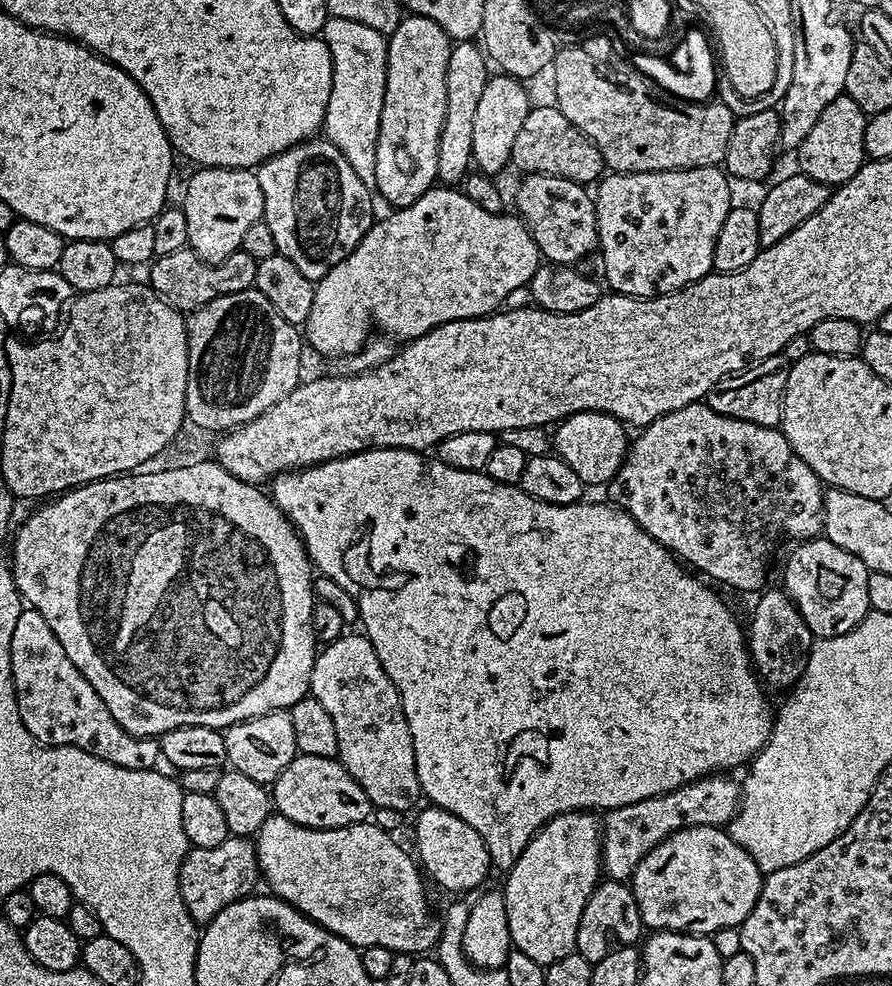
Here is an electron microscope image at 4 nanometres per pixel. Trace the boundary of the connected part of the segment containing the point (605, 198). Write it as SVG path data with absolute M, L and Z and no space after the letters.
M719 167L679 168L669 172L612 172L595 185L598 257L604 263L602 280L621 296L665 296L693 284L713 271L718 230L734 206L729 177Z

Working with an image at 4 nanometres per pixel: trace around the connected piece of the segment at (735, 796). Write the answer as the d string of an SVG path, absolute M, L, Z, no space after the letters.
M731 775L704 776L661 796L605 811L602 816L602 868L607 879L631 881L638 862L642 862L642 858L646 858L654 846L678 830L690 826L718 828L729 824L740 808L742 788L728 776Z

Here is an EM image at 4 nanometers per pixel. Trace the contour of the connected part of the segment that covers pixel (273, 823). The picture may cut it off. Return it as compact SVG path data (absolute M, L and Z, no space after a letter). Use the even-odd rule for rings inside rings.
M269 814L260 829L256 831L254 843L256 846L256 857L263 883L268 883L267 891L271 895L277 896L279 900L285 900L290 906L294 906L306 918L310 918L318 926L338 934L346 942L350 942L357 950L363 950L370 946L386 946L392 953L407 952L409 954L424 954L427 950L435 949L436 942L440 936L441 921L432 917L432 912L428 909L428 896L424 893L424 882L421 869L414 859L413 853L408 852L387 832L384 828L379 828L373 822L362 824L351 824L341 828L307 828L298 822L290 822L290 818L279 814Z

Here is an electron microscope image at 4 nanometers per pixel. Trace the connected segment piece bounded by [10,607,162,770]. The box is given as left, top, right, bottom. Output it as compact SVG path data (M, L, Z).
M25 607L18 614L18 622L10 638L10 670L12 671L12 685L18 702L18 714L22 718L22 726L30 730L30 734L40 744L47 744L54 748L77 748L83 752L94 754L114 766L122 766L126 770L153 770L156 763L161 763L160 741L151 736L132 736L118 722L114 722L114 714L106 710L106 702L98 698L98 690L86 682L86 678L66 658L66 650L62 650L62 642L50 630L50 625L38 610Z

